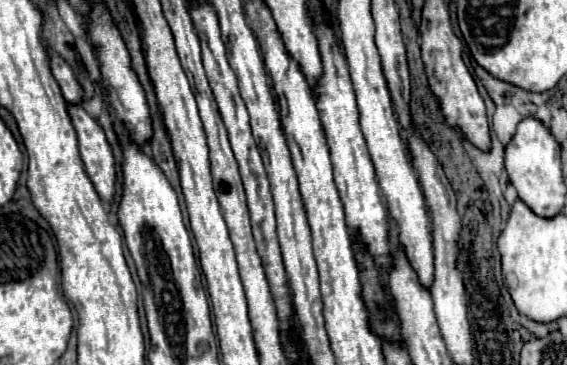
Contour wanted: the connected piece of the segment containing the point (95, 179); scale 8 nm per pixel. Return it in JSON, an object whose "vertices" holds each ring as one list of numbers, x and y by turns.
{"vertices":[[68,104,68,114,76,128,84,170,102,202,110,202,114,196,116,170,112,148,104,136,104,130,92,116,88,116,82,104]]}

